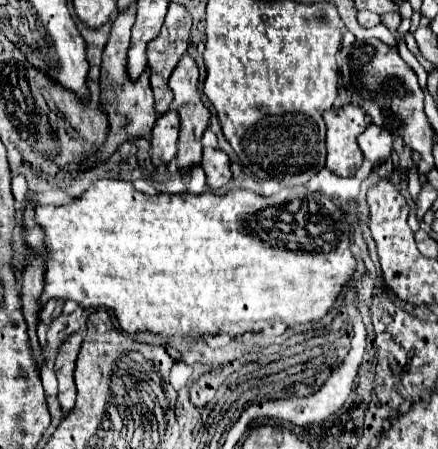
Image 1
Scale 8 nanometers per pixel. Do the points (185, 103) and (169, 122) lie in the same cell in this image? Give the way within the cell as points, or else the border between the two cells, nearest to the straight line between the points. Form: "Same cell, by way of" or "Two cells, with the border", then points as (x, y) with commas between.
Two cells, with the border (173, 106), (175, 110), (178, 112), (178, 115), (180, 116), (179, 139), (177, 144), (177, 155), (175, 157)

